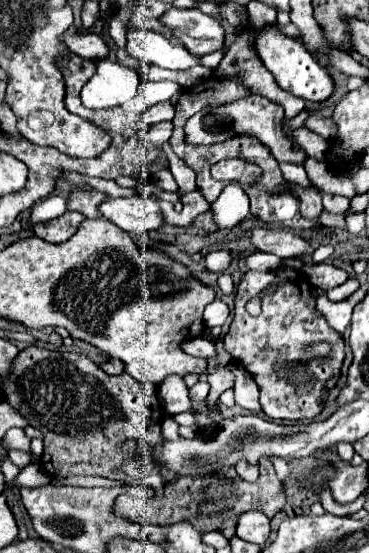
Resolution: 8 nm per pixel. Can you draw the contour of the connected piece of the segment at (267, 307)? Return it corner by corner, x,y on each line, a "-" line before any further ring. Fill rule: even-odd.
248,270
244,274
244,278
240,280
238,290
236,290
236,316
230,324
226,338
224,338
224,346
232,354
232,358
242,362
244,368
250,372
250,376
256,380
256,384
260,388
260,406
262,406
262,412
268,418
310,420
310,418
320,414
326,392
336,384
336,380
340,376
340,366
342,366
342,360
344,360
344,340
342,340
342,334
336,332
324,320
324,316
320,316
320,312
316,312
316,308
312,304
312,294
310,294
312,286
300,272
296,274
292,270
276,270
274,272
274,284
276,284
276,290
266,292
268,272
-
254,296
258,296
262,300
262,314
260,316
250,316
244,310
246,302
-
320,340
326,340
326,342
332,344
332,374
308,374
308,366
310,366
312,360
310,360
310,356
306,356
302,352
302,348
310,342
320,342

